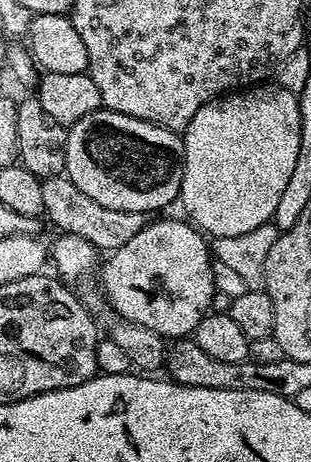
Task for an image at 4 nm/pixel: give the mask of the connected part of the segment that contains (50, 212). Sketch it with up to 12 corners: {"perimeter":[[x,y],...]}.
{"perimeter":[[65,175],[42,180],[46,218],[102,252],[148,225],[95,203]]}

